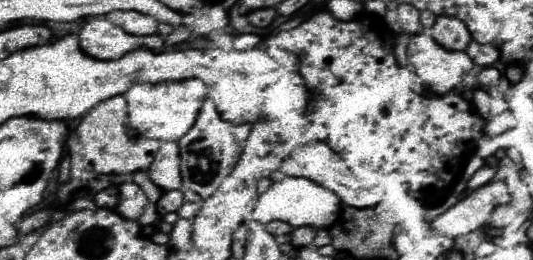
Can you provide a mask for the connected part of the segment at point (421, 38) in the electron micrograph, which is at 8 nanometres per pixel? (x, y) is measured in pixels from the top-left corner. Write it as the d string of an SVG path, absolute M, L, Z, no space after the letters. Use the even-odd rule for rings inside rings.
M424 33L412 35L408 61L416 67L418 77L438 95L458 87L474 69L472 59L464 51L448 51Z

